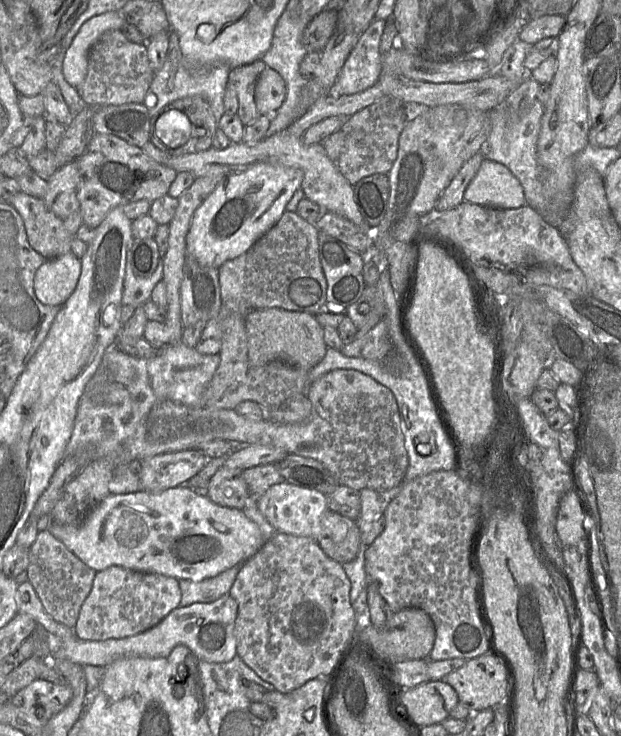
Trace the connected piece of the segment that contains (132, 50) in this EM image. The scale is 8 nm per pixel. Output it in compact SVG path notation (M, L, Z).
M109 30L91 47L87 74L76 89L84 105L92 108L138 104L145 101L154 75L155 71L150 66L146 44L130 42L120 30Z

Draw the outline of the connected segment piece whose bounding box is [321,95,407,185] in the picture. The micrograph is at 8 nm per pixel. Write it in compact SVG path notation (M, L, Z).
M384 95L354 113L338 132L322 140L327 155L352 185L373 174L387 174L392 168L397 157L399 136L407 122L403 105L404 102L398 98Z

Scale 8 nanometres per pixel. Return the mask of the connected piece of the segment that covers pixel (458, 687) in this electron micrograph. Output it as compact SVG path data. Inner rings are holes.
M489 653L467 659L463 666L442 681L454 688L459 702L467 706L471 713L499 706L506 696L505 667Z

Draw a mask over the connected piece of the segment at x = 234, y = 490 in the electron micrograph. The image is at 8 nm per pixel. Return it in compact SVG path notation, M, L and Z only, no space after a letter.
M225 465L212 476L203 494L223 507L242 510L250 504L243 470L228 468Z

